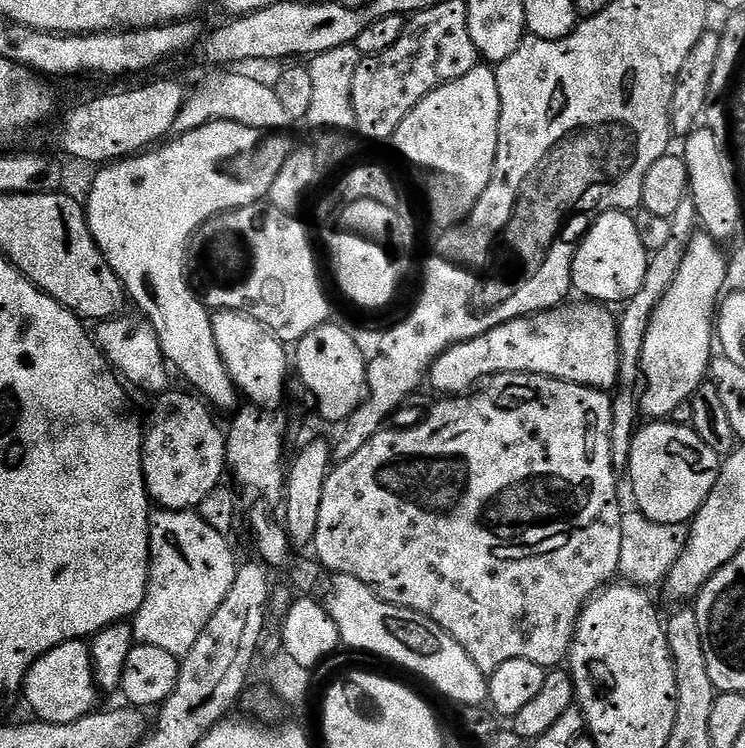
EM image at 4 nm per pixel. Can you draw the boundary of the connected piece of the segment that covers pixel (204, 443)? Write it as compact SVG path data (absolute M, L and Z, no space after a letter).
M175 390L163 393L152 408L148 424L146 420L144 481L148 495L160 508L175 512L199 509L202 498L221 487L224 472L226 476L225 429L216 425L213 409L203 399L192 396Z

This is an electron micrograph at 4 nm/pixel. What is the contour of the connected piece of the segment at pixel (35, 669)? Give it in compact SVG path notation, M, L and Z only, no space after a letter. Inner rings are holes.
M67 640L65 644L57 644L55 648L45 652L33 662L31 670L28 671L28 676L24 679L22 696L23 699L28 699L29 706L36 711L35 719L45 724L65 724L89 716L97 707L96 696L98 697L92 669L91 647L84 640Z

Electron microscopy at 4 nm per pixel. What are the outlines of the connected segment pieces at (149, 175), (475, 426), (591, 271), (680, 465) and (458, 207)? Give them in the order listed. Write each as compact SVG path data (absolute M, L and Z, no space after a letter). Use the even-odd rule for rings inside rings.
M233 120L210 121L184 135L177 135L176 140L161 143L155 150L101 167L86 199L88 225L94 234L94 242L98 242L106 262L110 262L114 274L118 274L124 284L127 299L131 303L133 300L144 311L143 319L160 340L163 359L175 371L177 368L216 410L235 409L238 389L226 370L226 362L222 362L222 354L218 354L209 309L200 299L193 281L192 284L188 281L188 247L191 244L193 247L194 237L208 220L223 212L261 203L269 195L294 149L293 142L284 136L287 135L262 135L261 129L242 126Z
M505 372L491 377L490 382L471 394L444 398L439 402L441 404L434 405L432 412L430 408L419 424L400 430L404 432L381 430L358 450L358 454L354 454L354 458L339 461L328 473L328 481L322 490L322 511L318 513L315 559L329 573L358 578L358 582L370 586L378 598L433 620L464 647L466 654L470 654L485 674L514 658L526 658L526 662L534 662L545 670L555 669L567 661L568 652L574 647L576 624L584 605L620 571L624 512L616 493L618 472L612 467L610 454L612 400L609 393L549 376Z
M602 212L576 245L572 263L572 287L588 302L599 302L604 306L619 305L632 299L646 278L649 252L638 238L638 226L627 212Z
M648 422L632 437L626 475L632 479L635 507L646 518L667 524L688 524L703 506L714 482L718 482L722 456L711 452L690 426L672 422Z
M478 66L462 78L438 86L398 126L394 145L416 168L428 172L424 180L428 183L428 212L440 230L455 228L467 220L474 210L478 198L490 186L494 174L494 162L498 154L498 126L500 125L500 99L495 71L488 66Z

